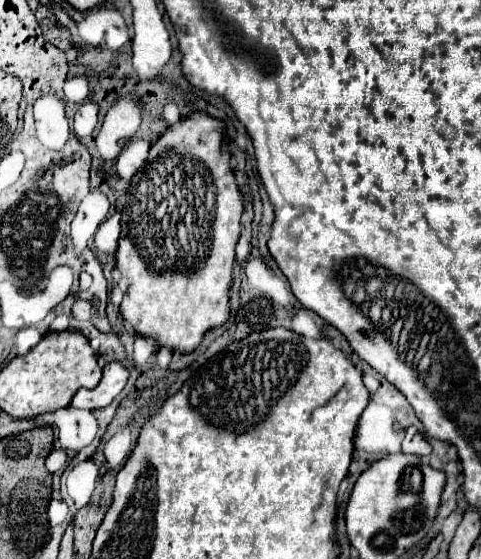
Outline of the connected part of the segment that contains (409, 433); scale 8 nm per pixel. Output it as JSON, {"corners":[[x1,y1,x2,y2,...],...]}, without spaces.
{"corners":[[410,426,410,428,406,430,406,438,404,438,404,442,402,442,402,452,404,452,404,454,430,456,432,446,430,446,430,442,428,442,414,426]]}

